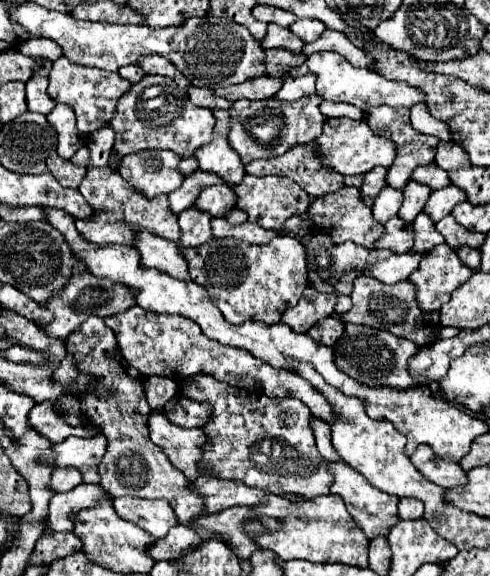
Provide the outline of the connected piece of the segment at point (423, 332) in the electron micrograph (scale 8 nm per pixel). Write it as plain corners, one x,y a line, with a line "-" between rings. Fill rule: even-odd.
357,277
353,281
353,291
351,291
351,301
353,307
351,311
343,313
343,315
333,315
337,317
341,323
359,323
359,325
369,325
375,329
385,329
397,337
405,337
413,343
417,343
419,347
429,343
429,333
437,331
441,327
439,323
439,313
433,313
431,317
421,315
417,303
415,303
415,289
413,283
409,281
399,281
395,285
385,285
373,277

